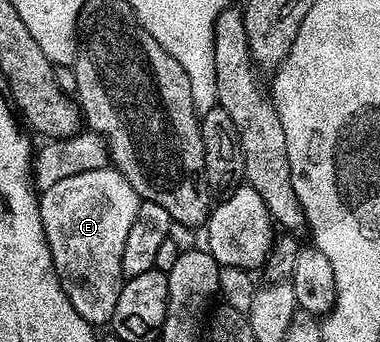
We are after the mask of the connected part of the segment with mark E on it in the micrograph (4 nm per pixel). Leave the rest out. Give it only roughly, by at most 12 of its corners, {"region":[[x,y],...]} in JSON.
{"region":[[110,165],[39,195],[55,272],[110,324],[140,202]]}

